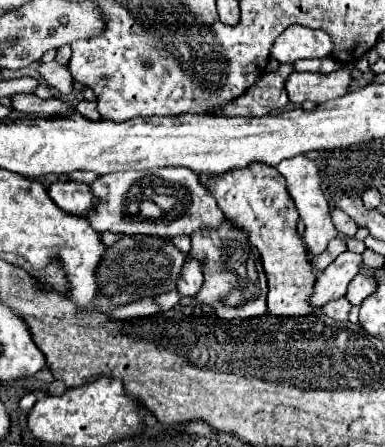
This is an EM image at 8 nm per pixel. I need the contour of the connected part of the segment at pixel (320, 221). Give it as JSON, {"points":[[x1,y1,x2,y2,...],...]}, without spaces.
{"points":[[299,154,299,156,295,156,295,158,287,158,287,160,279,162,279,164,277,164,277,170,279,170,279,172,283,174,283,178,287,180,287,190,289,190,289,194,291,194,291,198,293,198,297,210,299,210,301,220,305,222,303,240,305,240,305,246,307,246,309,256,321,254,321,252,327,248,329,240,333,240,333,238,341,238,341,240,347,240,347,238,349,238,347,234,339,232,339,230,333,226,333,222,331,222,329,202,327,202,327,198,325,198,325,194,323,194,323,190,321,190,321,186,319,186,319,168,317,168,315,160,309,160,307,156]]}

